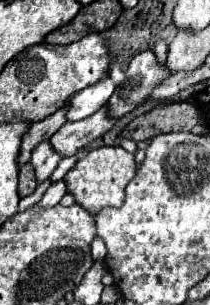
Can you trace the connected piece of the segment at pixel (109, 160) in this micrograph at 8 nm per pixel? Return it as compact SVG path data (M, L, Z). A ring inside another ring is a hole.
M102 146L90 150L84 158L78 160L78 164L64 176L68 184L68 192L74 194L76 202L80 202L82 208L86 208L90 214L98 214L102 208L108 206L122 206L124 202L124 188L134 178L136 172L134 154L122 150L120 146Z

